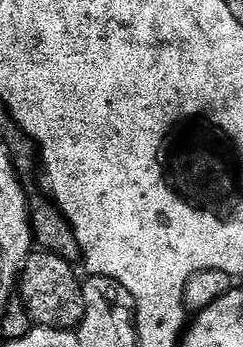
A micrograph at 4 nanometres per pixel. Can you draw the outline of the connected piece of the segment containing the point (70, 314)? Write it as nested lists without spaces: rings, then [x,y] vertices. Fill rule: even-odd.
[[[39,250],[27,257],[21,277],[21,299],[31,311],[31,319],[36,325],[75,330],[82,324],[87,309],[83,297],[84,281],[79,280],[74,266],[59,254],[55,250]]]

